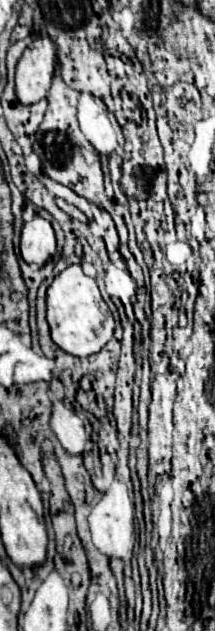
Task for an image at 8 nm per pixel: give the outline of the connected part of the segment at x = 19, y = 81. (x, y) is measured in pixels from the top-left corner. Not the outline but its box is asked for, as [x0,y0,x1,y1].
[16,37,56,105]

